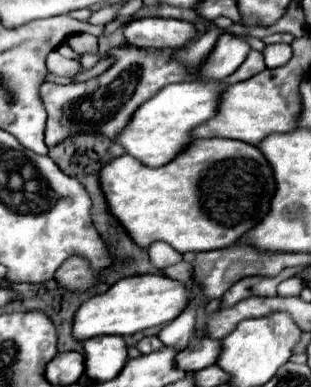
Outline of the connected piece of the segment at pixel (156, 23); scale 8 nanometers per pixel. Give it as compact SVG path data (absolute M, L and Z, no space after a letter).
M165 18L133 20L125 24L123 34L127 42L137 48L179 48L199 36L191 22Z

